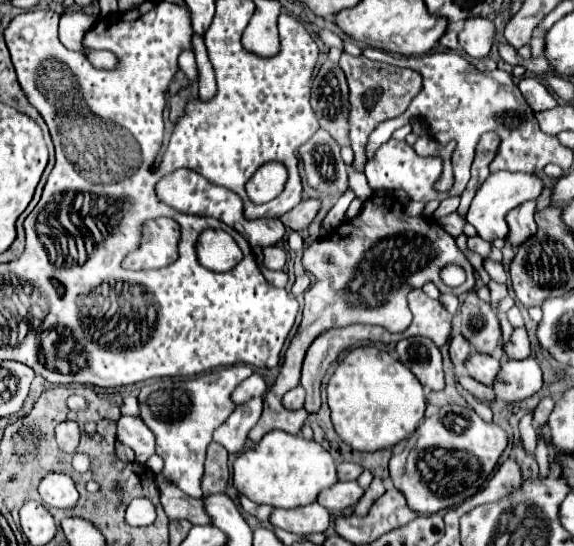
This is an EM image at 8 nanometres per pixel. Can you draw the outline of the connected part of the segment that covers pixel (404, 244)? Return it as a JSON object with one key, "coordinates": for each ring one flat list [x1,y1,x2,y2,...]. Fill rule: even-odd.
{"coordinates":[[369,197,359,217,345,221,331,235,315,239,303,251,303,267,313,277,313,285,305,291,303,321,285,351,285,361,275,383,269,387,263,399,263,413,257,425,249,431,249,439,257,443,265,433,281,429,285,433,297,435,307,419,305,409,285,409,281,397,291,389,289,385,299,385,301,363,309,343,329,327,345,327,351,323,381,325,389,333,401,333,409,327,409,307,407,293,413,287,423,287,423,283,433,281,441,293,451,293,455,297,467,295,475,287,475,275,469,261,457,249,455,239,433,219,411,217,405,213,403,205,393,197],[447,265,461,265,467,273,467,281,461,287,447,287,441,281,441,269]]}

